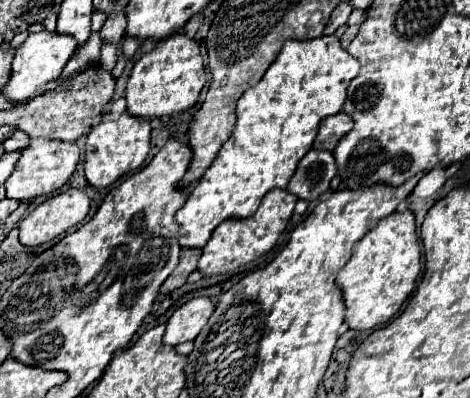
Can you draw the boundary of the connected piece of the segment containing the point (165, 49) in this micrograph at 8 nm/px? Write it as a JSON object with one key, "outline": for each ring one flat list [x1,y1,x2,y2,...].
{"outline":[[174,34,168,40,158,42,152,52,144,54,134,64,126,86,128,114,146,120,180,114,198,102,204,84,206,84,206,72,200,46,184,34]]}

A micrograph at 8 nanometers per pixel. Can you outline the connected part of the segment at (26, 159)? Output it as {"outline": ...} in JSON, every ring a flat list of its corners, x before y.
{"outline":[[48,138,32,140,30,146,20,154,20,160,16,162,14,172,6,180,6,196,24,202,24,200,46,196,58,190,74,174,78,158,80,158,80,150,76,144,62,142,62,140,48,140]]}

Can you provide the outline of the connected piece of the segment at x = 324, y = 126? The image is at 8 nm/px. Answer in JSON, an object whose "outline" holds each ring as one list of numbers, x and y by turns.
{"outline":[[338,112,336,116,328,116,320,122,318,136,314,140,314,148,318,150,334,150,342,136,346,136,354,126,354,120,346,112]]}

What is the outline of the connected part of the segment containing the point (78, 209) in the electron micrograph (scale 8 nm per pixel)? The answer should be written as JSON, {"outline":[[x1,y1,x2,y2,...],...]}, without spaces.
{"outline":[[70,188,42,202,20,222,20,242,40,246,78,226,90,210,90,200,82,190]]}

